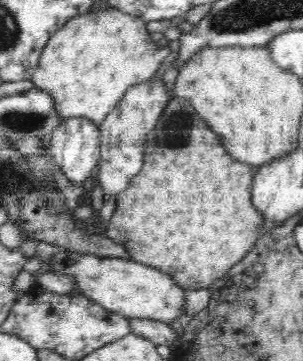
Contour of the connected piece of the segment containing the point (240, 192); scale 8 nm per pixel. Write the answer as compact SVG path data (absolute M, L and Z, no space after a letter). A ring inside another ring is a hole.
M177 96L173 98L169 105L167 105L163 117L159 119L154 130L150 131L146 136L146 141L148 142L146 144L147 155L145 155L145 159L143 158L143 169L139 171L139 175L131 179L127 189L116 195L116 208L110 218L105 235L113 241L121 243L128 251L129 259L142 263L143 265L150 265L151 267L162 270L163 273L170 274L174 278L174 281L178 285L181 285L183 289L192 289L193 291L205 289L205 287L209 287L217 279L223 277L235 264L238 264L264 233L262 213L259 213L259 210L255 209L254 204L251 203L251 185L254 183L256 168L253 169L253 167L249 167L245 163L233 161L229 157L230 154L227 153L220 135L215 133L215 130L211 131L205 125L205 121L195 113L193 107L191 107L191 103L188 103L184 98Z

